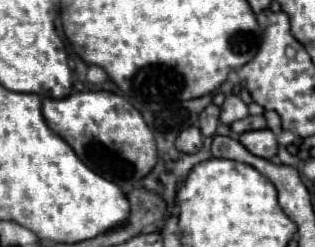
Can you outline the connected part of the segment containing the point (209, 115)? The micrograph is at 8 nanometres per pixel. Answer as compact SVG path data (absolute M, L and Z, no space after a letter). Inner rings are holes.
M207 105L199 117L201 121L201 133L203 137L213 137L215 135L215 129L219 125L219 107L217 105Z

